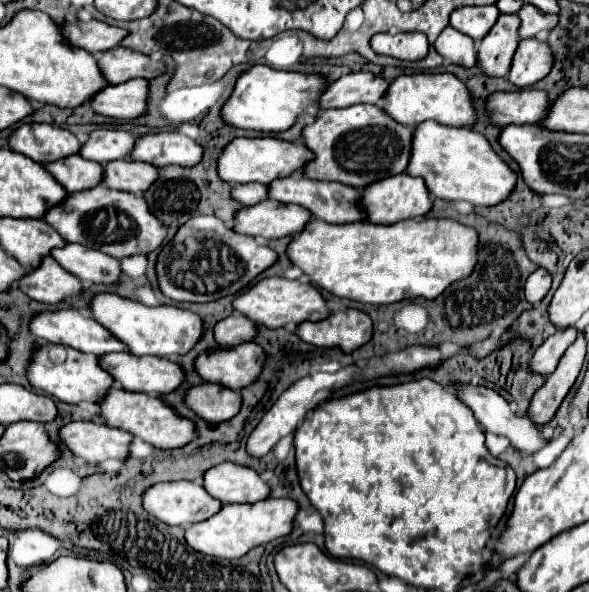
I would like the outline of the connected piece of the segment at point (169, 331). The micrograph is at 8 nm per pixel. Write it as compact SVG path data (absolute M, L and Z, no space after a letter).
M98 294L90 304L90 314L108 328L120 342L130 346L136 356L160 356L170 358L176 354L188 354L204 336L204 322L198 314L174 306L150 308L140 302L120 298L118 294Z

